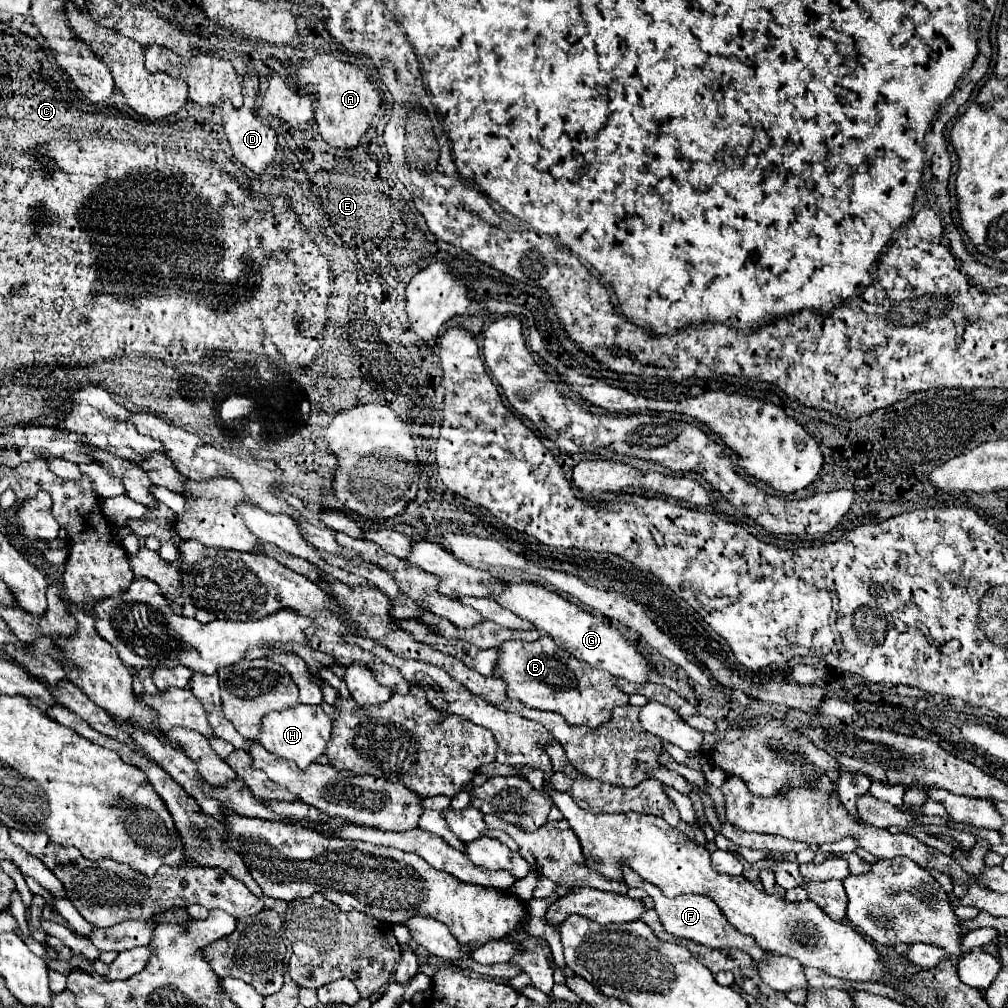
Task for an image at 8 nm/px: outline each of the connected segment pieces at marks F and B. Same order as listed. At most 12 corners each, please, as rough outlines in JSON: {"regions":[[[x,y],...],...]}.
{"regions":[[[624,867],[628,887],[654,901],[664,929],[712,949],[768,957],[706,895],[668,899]],[[542,635],[504,641],[508,697],[598,729],[628,695]]]}

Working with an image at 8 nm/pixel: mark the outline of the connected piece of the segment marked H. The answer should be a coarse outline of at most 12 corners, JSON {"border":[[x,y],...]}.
{"border":[[320,705],[268,713],[258,741],[306,769],[326,753]]}

